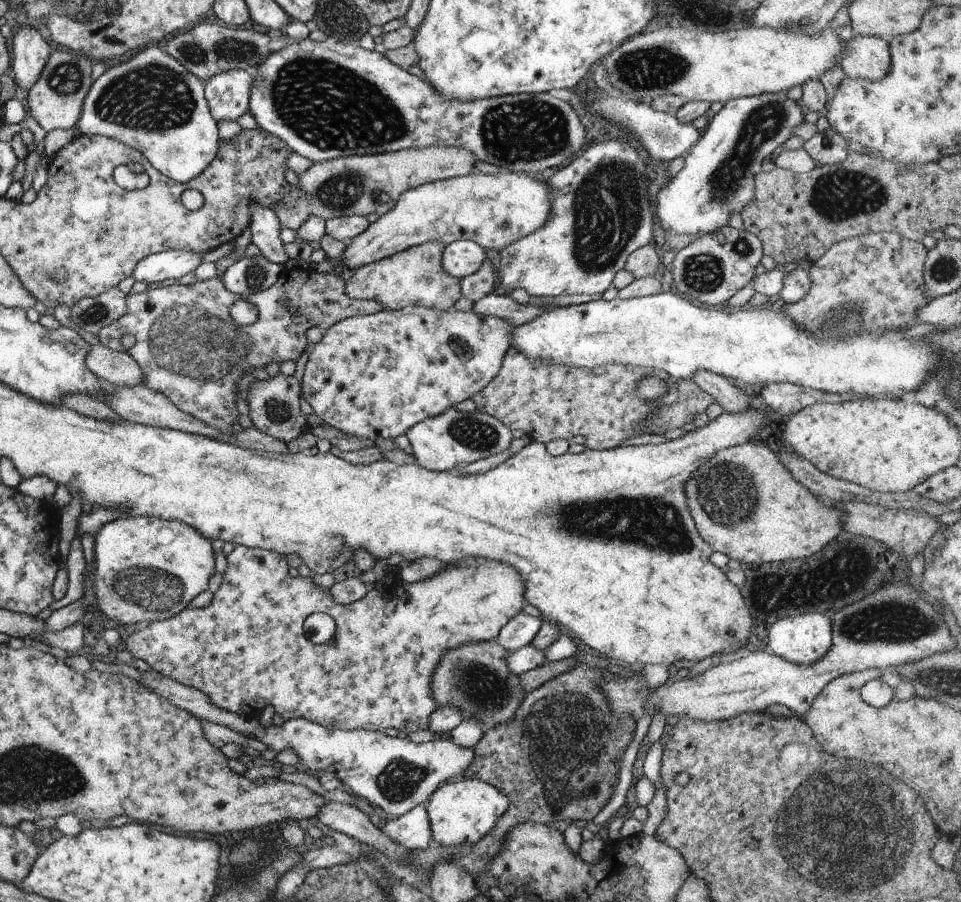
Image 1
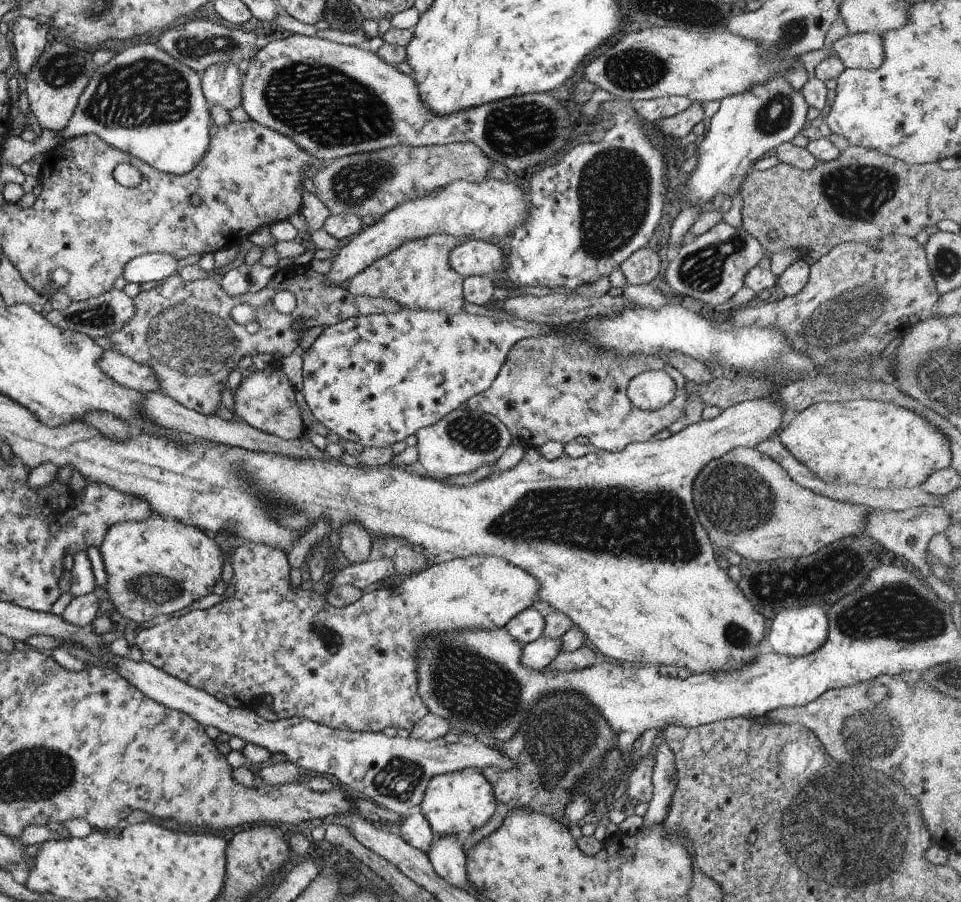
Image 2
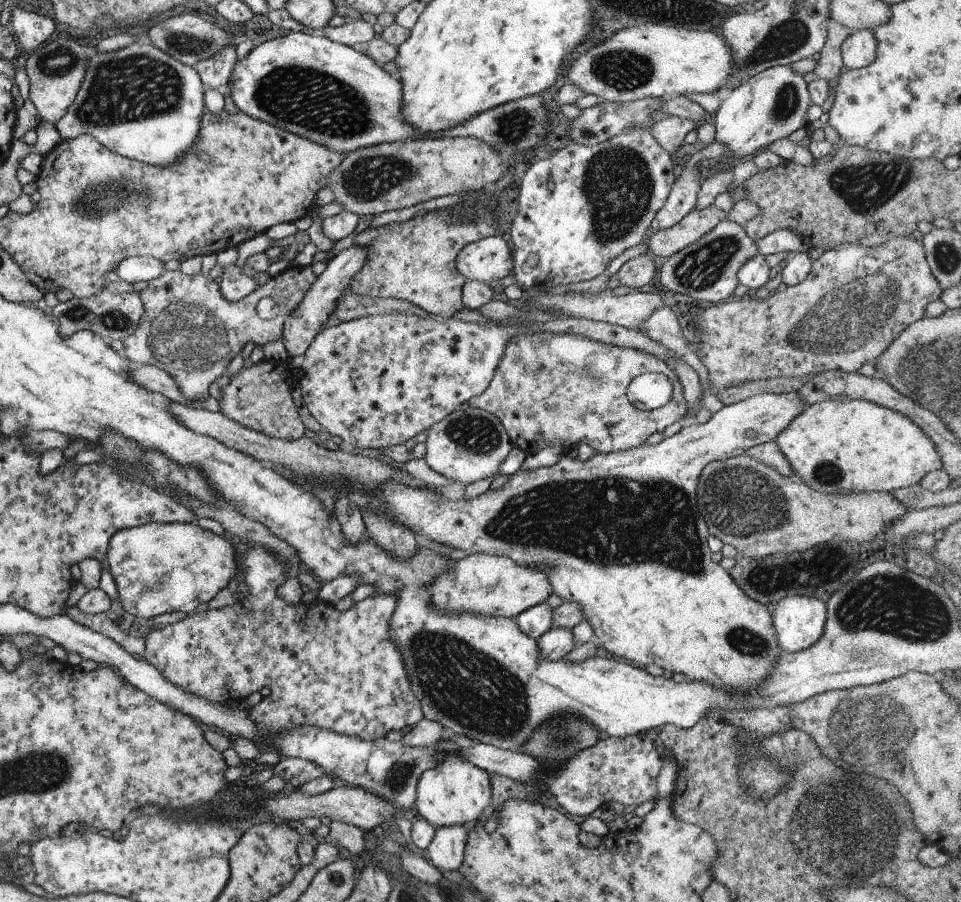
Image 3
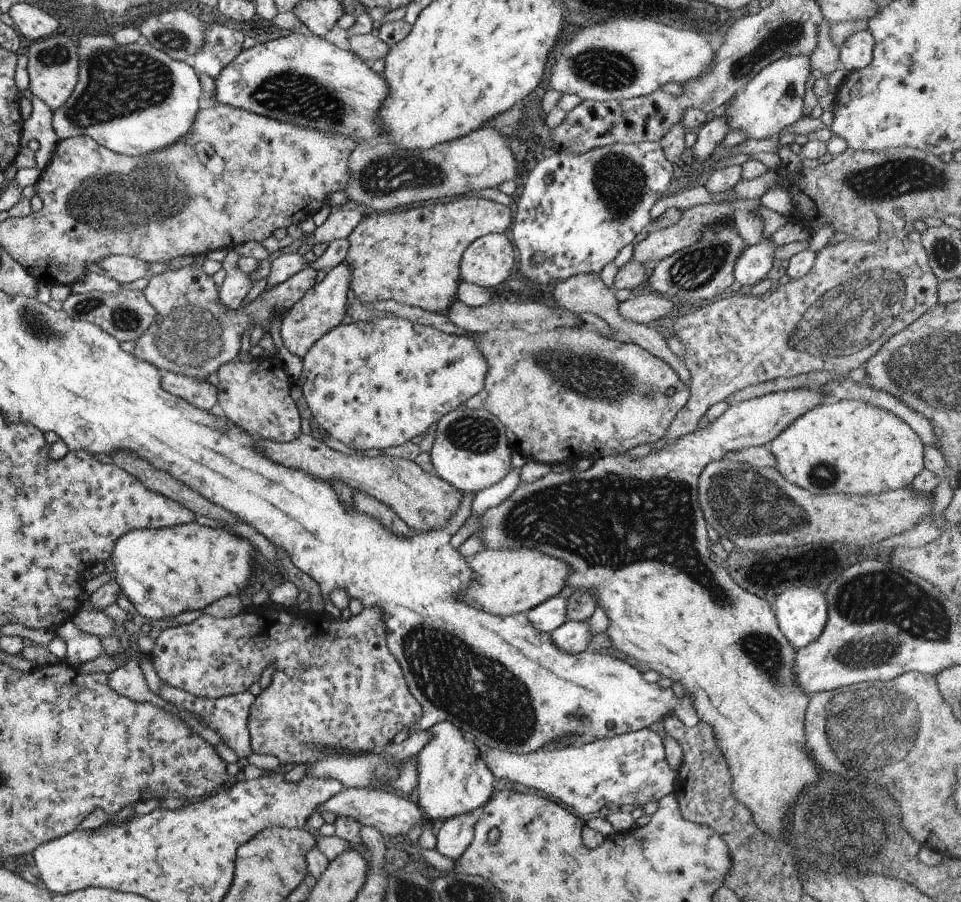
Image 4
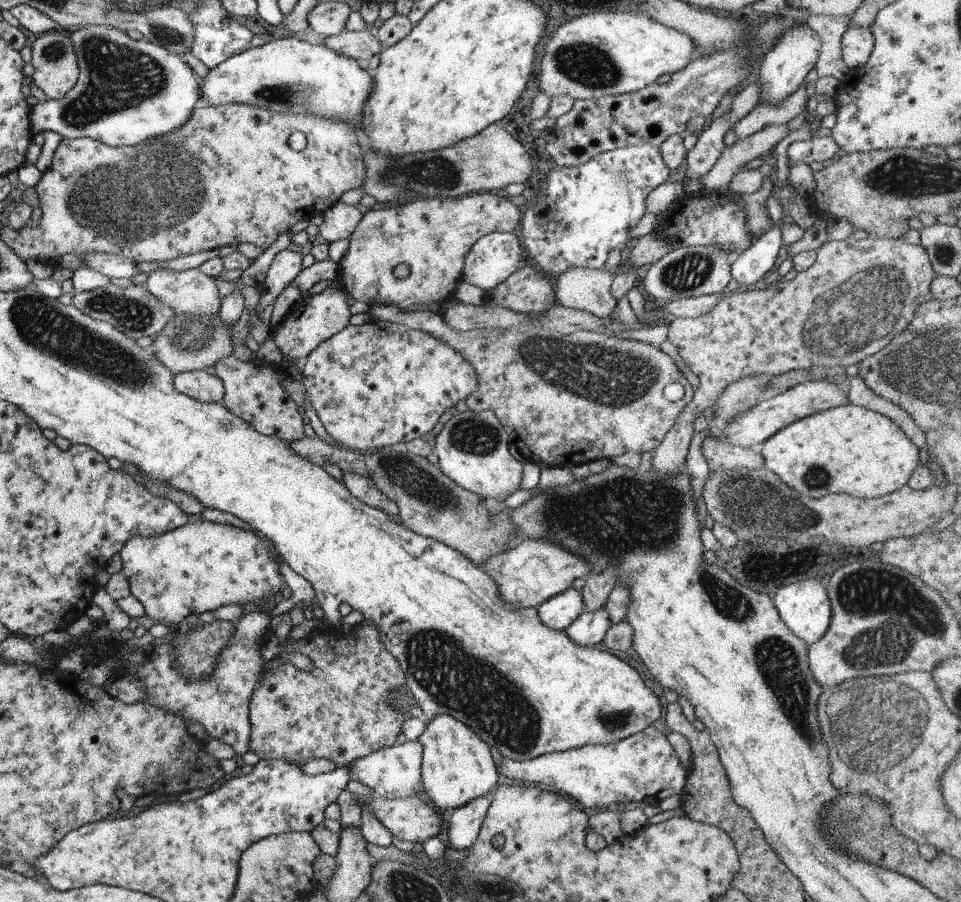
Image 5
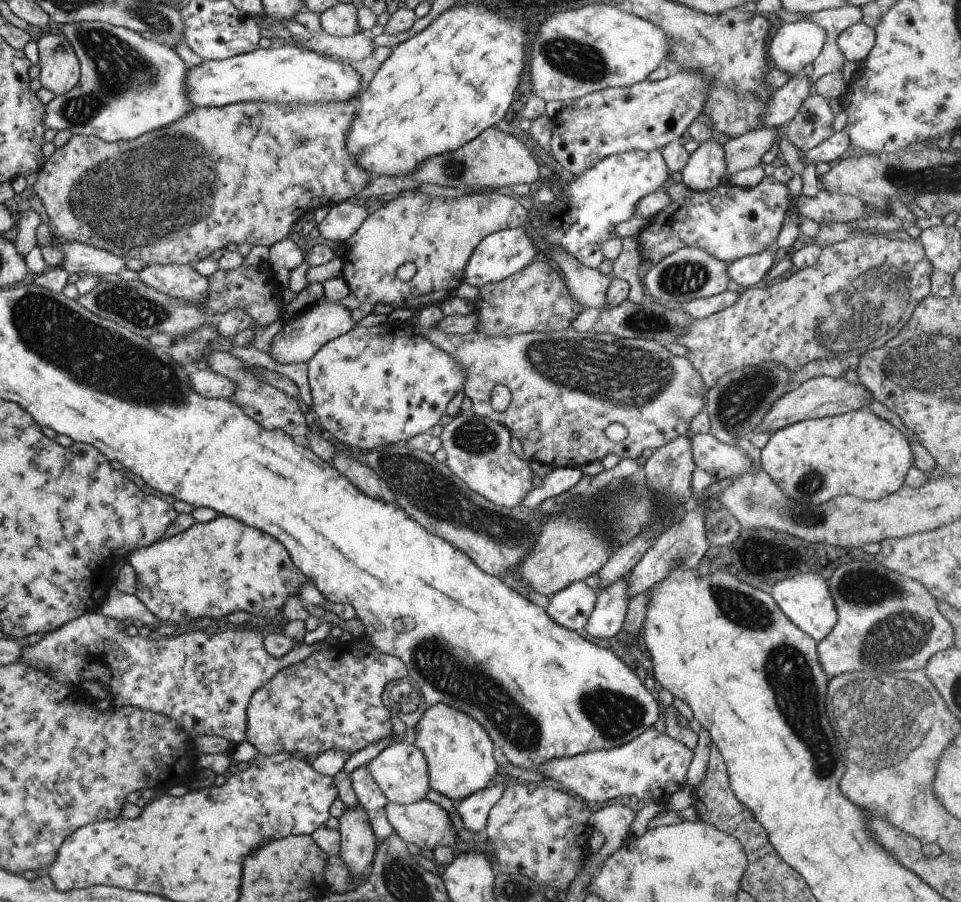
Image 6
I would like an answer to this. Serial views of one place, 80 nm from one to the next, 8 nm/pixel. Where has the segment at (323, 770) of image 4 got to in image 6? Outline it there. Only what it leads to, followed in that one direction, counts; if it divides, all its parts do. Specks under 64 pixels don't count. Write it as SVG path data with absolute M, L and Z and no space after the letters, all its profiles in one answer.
M393 741L366 764L375 784L389 803L408 805L424 798L430 790L429 777L423 753L414 745Z

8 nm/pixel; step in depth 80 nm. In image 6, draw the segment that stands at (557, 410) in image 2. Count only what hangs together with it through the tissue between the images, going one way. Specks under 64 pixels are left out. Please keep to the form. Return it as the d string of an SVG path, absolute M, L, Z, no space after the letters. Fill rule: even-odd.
M426 307L420 308L419 315L415 320L409 320L407 324L411 326L411 330L422 334L424 329L425 337L431 344L437 346L446 352L451 358L454 358L464 370L464 395L471 401L471 407L469 410L473 414L498 422L503 425L509 432L510 436L517 438L522 446L523 456L526 460L537 461L540 464L547 465L551 468L554 467L581 467L583 464L593 462L593 460L601 460L606 454L616 454L622 459L636 459L640 456L641 451L646 448L650 448L652 451L665 443L671 442L679 435L683 435L688 431L690 420L703 410L703 398L706 397L707 388L704 385L701 375L695 370L691 361L688 361L687 357L679 357L670 354L665 346L657 341L647 339L622 339L609 333L592 333L591 331L576 331L575 329L565 329L564 331L545 331L543 333L521 333L520 335L499 335L497 337L488 337L477 330L468 331L465 334L459 333L449 334L443 331L439 331L437 328L438 322L442 319L443 315L439 311L438 307ZM496 384L505 385L511 393L511 400L506 410L502 412L496 412L491 409L489 405L489 394L491 390L495 388ZM608 424L621 424L627 429L627 436L619 442L609 440L603 433L603 430L607 428ZM573 432L579 432L579 438L573 440Z

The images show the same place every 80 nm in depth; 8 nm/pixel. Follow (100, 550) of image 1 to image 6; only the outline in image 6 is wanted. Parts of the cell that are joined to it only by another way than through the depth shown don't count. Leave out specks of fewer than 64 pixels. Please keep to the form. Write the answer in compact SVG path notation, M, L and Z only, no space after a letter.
M217 516L215 520L206 523L194 522L182 533L155 541L146 547L136 547L125 560L136 574L134 595L160 620L160 624L187 624L204 616L211 619L225 618L227 614L237 610L254 614L255 618L280 618L285 600L291 594L297 597L299 586L303 582L309 582L299 570L293 572L287 550L275 538L225 516Z

